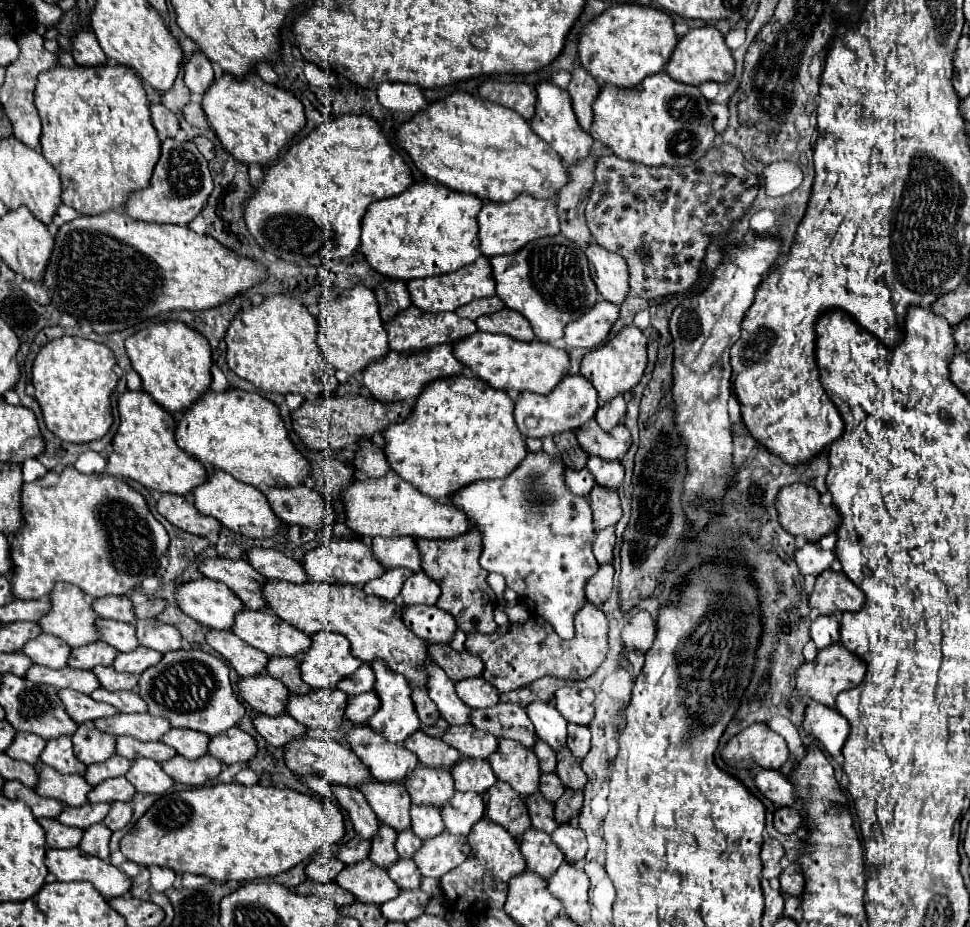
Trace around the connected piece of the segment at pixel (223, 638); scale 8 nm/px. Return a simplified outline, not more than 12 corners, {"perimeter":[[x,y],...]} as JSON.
{"perimeter":[[210,629],[206,641],[240,677],[266,671],[268,657],[232,631]]}

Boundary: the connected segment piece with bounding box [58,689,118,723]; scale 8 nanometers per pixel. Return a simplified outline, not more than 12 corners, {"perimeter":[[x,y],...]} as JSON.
{"perimeter":[[74,689],[58,691],[76,723],[112,717],[116,707],[94,701]]}

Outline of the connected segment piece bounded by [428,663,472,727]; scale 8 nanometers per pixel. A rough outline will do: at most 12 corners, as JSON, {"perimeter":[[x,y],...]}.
{"perimeter":[[430,663],[428,695],[448,725],[470,725],[454,681]]}

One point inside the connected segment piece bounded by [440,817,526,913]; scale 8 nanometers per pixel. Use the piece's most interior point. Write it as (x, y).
(481, 882)

